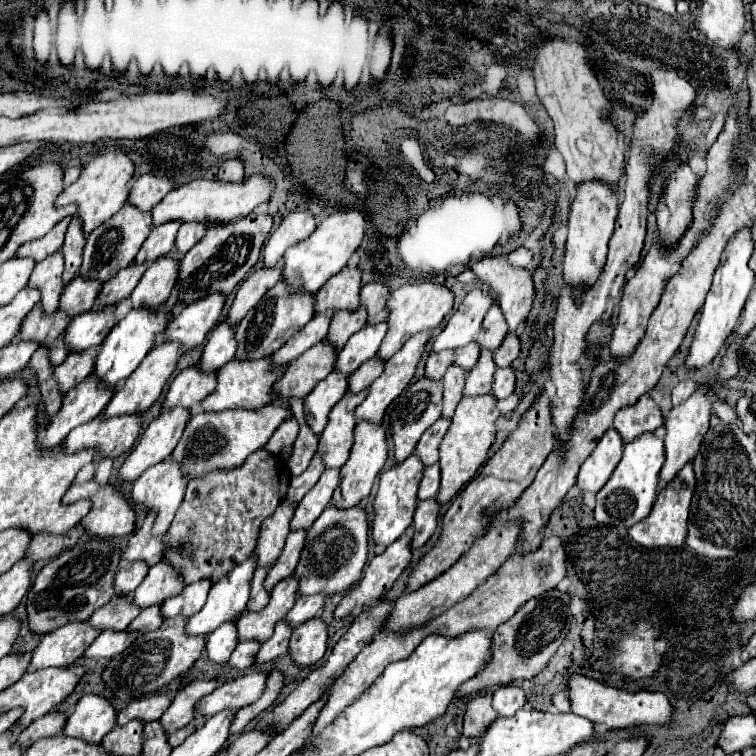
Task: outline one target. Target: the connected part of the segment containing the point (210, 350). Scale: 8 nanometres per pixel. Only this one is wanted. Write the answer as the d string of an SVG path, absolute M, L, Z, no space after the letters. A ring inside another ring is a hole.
M221 322L211 338L207 340L205 348L203 348L203 356L199 360L199 370L209 374L209 372L217 372L219 368L223 368L229 360L233 360L235 356L235 328L229 326L227 322Z

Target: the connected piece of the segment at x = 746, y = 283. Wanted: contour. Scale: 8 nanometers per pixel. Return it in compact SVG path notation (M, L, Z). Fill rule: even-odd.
M749 228L737 230L735 236L725 246L725 250L721 254L721 262L715 270L711 290L709 290L707 300L701 310L701 320L699 320L699 326L695 332L695 340L693 340L689 354L685 358L687 368L701 368L701 366L709 364L715 358L715 354L719 352L719 348L723 346L729 332L737 326L737 320L741 316L741 308L745 306L745 300L749 298L749 292L753 288L753 270L749 268L749 258L753 254L753 248L755 248L755 242L751 238Z

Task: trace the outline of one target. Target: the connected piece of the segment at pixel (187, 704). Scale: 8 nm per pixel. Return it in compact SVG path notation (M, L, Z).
M195 680L191 684L187 684L183 690L179 690L171 702L171 706L163 712L161 716L161 726L165 730L165 734L171 734L183 726L187 726L193 720L193 708L195 704L209 692L215 690L215 680L211 682L201 682Z

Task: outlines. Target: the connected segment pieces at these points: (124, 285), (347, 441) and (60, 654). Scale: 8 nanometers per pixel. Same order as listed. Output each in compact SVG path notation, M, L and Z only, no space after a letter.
M131 264L131 266L123 268L113 280L105 282L99 296L97 296L97 306L111 306L111 304L119 304L121 300L129 298L129 294L133 292L137 282L141 280L147 266L149 264L141 264L141 266Z
M367 390L359 394L349 394L333 406L329 414L329 422L319 436L319 448L317 454L321 456L325 468L341 468L349 456L351 444L353 444L353 428L355 428L355 418L353 410L363 402L367 396Z
M73 622L57 628L41 638L33 650L29 668L41 670L49 666L71 666L77 658L83 656L85 648L97 638L97 630L87 622Z

